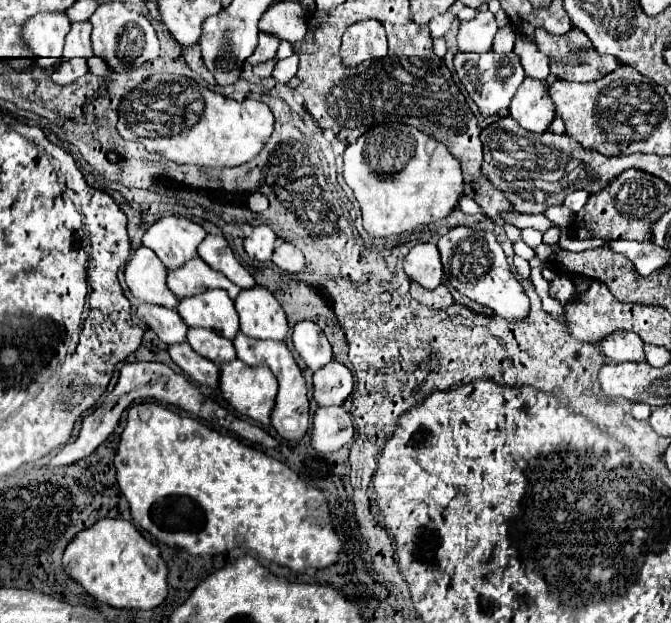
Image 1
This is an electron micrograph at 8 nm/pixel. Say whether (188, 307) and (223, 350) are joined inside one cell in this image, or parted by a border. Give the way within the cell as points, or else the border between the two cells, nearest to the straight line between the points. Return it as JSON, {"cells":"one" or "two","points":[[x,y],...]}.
{"cells":"two","points":[[189,327],[206,328],[207,330],[212,330],[213,332],[219,334],[219,336],[223,336],[223,338],[232,341]]}

